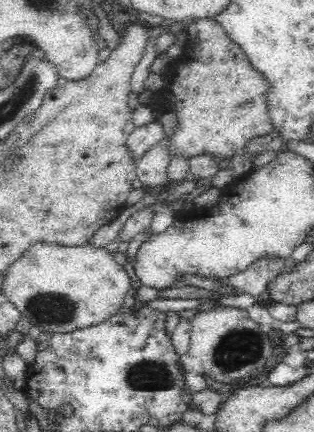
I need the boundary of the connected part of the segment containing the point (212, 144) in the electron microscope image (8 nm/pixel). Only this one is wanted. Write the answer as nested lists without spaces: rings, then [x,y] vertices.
[[[201,19],[189,23],[186,29],[188,43],[180,58],[170,61],[164,74],[165,84],[152,93],[148,107],[155,115],[173,115],[172,125],[163,128],[164,151],[170,159],[190,161],[196,156],[210,156],[217,159],[230,159],[240,147],[252,137],[272,132],[268,110],[264,103],[264,78],[256,72],[241,47],[230,39],[226,30],[215,19]]]

